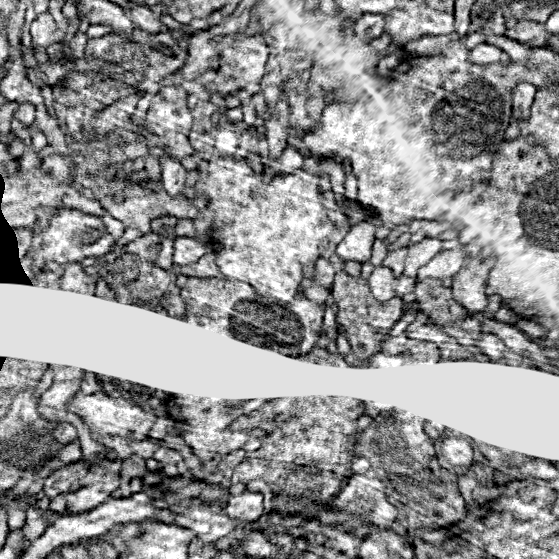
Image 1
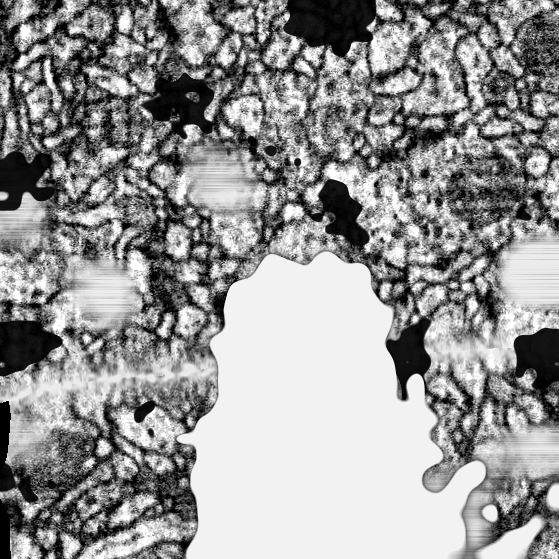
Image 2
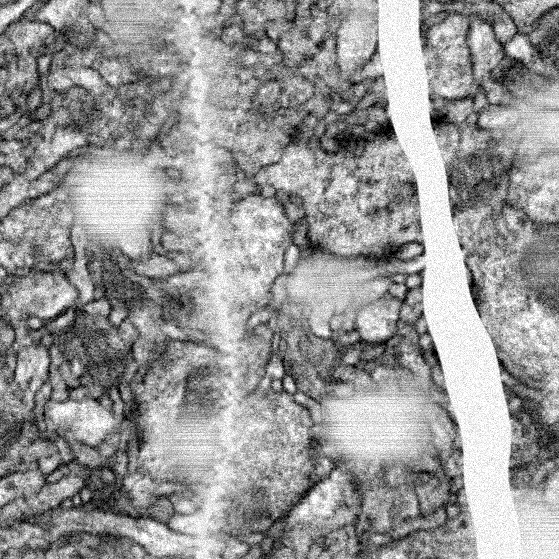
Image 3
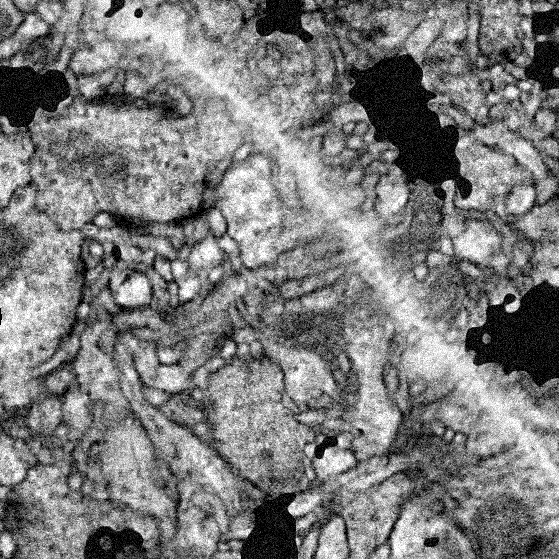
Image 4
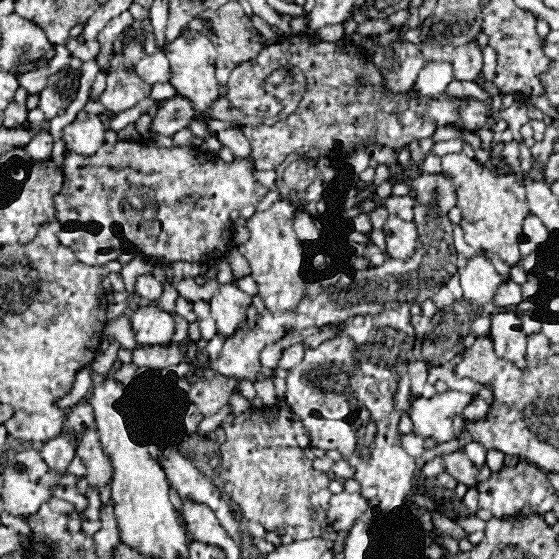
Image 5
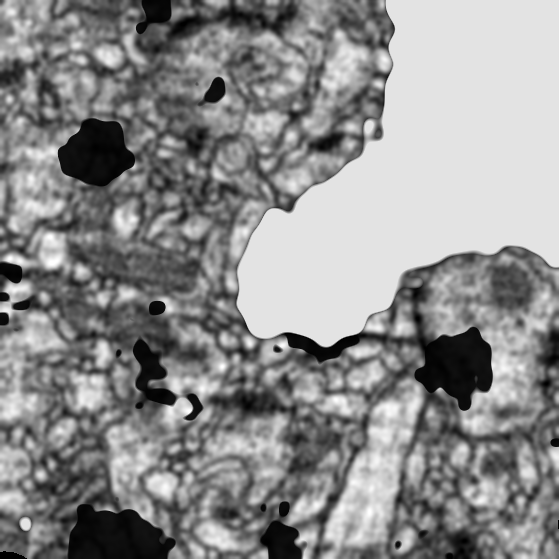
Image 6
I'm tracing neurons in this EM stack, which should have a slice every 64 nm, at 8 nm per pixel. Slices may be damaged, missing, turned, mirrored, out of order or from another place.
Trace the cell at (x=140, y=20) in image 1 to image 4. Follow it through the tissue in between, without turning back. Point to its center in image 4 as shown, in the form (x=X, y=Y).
(x=388, y=28)

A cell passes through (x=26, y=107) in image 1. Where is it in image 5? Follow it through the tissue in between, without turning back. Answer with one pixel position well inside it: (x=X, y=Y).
(x=556, y=168)

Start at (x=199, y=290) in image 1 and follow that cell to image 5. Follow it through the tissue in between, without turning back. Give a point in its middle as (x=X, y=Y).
(x=340, y=410)

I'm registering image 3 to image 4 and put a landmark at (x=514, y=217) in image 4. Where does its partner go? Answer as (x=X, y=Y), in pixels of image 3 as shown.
(x=16, y=270)

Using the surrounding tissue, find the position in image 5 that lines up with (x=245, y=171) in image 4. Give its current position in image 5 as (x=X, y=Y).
(x=271, y=216)

